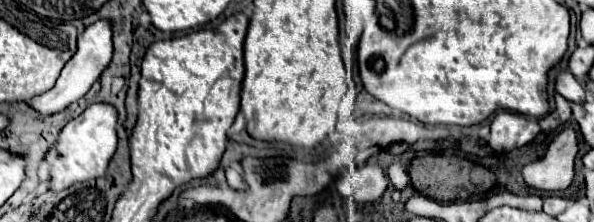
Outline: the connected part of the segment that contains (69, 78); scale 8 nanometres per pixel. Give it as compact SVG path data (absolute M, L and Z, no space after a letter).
M100 19L100 21L92 23L92 25L88 25L84 29L84 33L78 35L78 49L72 55L72 59L64 65L64 69L62 69L56 85L50 91L46 91L46 93L36 95L34 99L28 99L26 105L30 109L34 109L36 113L40 113L40 115L52 115L52 113L64 111L70 103L78 101L80 97L84 97L90 91L90 87L94 85L94 81L108 67L108 63L112 59L112 53L114 53L114 45L112 45L112 23L108 19Z

